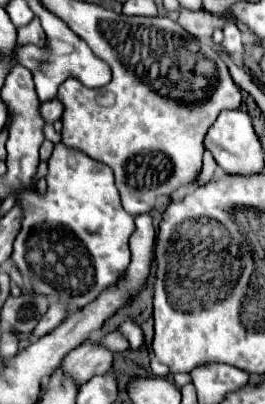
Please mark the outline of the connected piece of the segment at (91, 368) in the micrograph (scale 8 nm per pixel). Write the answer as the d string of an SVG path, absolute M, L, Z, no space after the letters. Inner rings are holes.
M87 340L73 352L69 352L61 364L65 374L73 376L81 386L95 374L107 374L113 368L113 352L97 340Z

